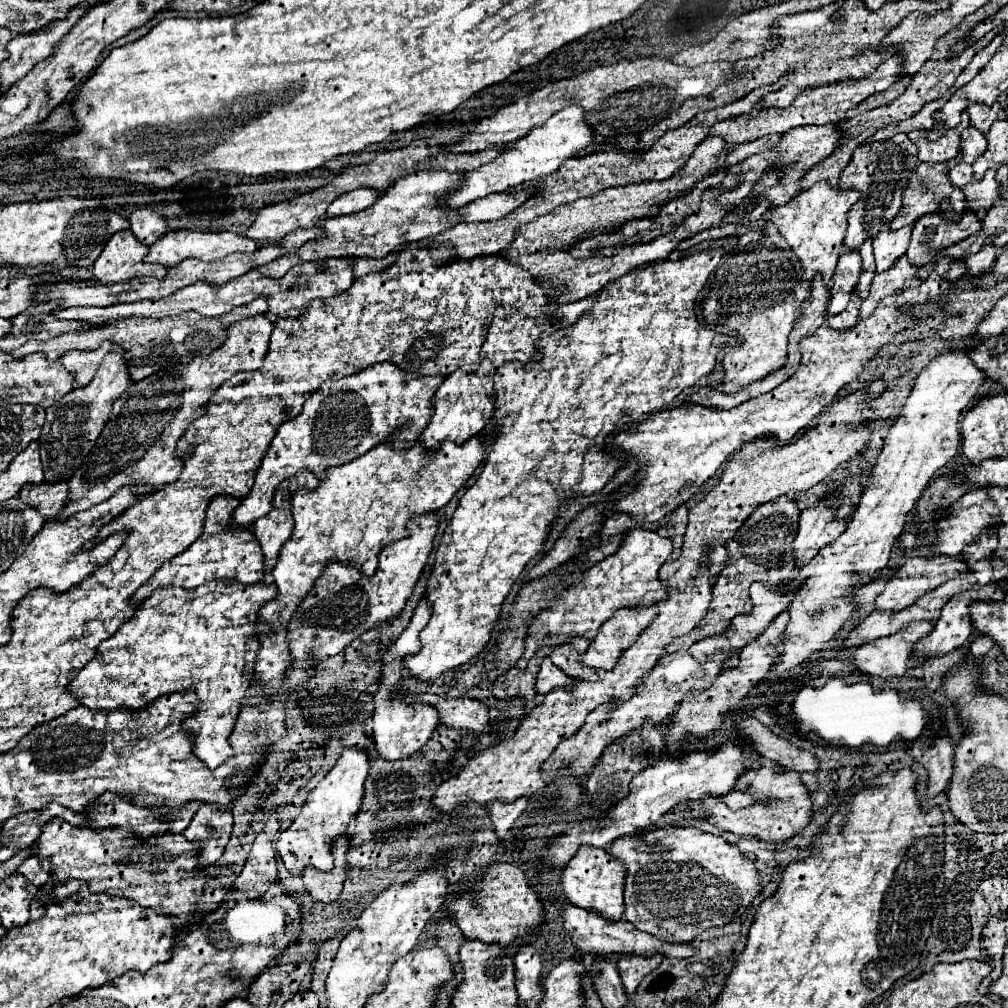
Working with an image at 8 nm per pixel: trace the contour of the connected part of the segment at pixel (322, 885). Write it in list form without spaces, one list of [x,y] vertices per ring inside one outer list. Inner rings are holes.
[[[340,836],[332,844],[332,856],[334,856],[334,868],[328,872],[316,870],[314,866],[306,866],[302,872],[304,888],[310,892],[314,900],[320,902],[332,902],[342,892],[342,884],[346,880],[346,852],[348,852],[350,840],[348,836]]]

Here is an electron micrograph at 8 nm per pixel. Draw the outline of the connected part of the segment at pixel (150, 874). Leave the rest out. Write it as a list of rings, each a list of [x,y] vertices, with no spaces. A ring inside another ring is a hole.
[[[58,818],[48,822],[38,838],[38,858],[52,860],[52,874],[56,880],[84,880],[92,892],[128,898],[154,910],[160,908],[160,914],[174,914],[186,924],[186,916],[196,910],[206,878],[196,864],[198,848],[196,842],[186,840],[182,834],[158,834],[144,840],[128,832],[128,828],[82,828],[70,826]]]

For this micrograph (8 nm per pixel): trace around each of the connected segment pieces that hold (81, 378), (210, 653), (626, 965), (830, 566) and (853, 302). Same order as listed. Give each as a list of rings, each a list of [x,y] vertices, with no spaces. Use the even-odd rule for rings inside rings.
[[[106,340],[96,350],[68,350],[62,356],[62,364],[72,374],[78,374],[78,386],[86,386],[94,378],[98,366],[102,362],[102,358],[110,350],[114,350],[114,344],[106,342]]]
[[[208,582],[194,590],[184,588],[162,588],[146,598],[134,612],[134,616],[124,622],[118,632],[98,646],[98,656],[88,662],[78,676],[66,686],[66,690],[90,710],[144,710],[154,700],[164,694],[174,692],[194,692],[198,696],[196,712],[182,720],[182,730],[194,738],[192,752],[210,770],[232,758],[234,750],[230,746],[230,734],[234,732],[242,698],[250,686],[256,656],[260,652],[260,638],[256,632],[258,610],[276,598],[276,586],[252,584],[240,586],[238,582]]]
[[[616,954],[616,964],[620,978],[624,982],[626,994],[634,994],[638,988],[638,982],[642,976],[650,974],[654,968],[658,968],[662,962],[662,954],[652,954],[652,956],[640,956],[640,954]]]
[[[966,350],[944,354],[920,372],[908,402],[890,428],[884,448],[872,468],[874,482],[862,494],[848,528],[832,544],[820,548],[820,560],[816,556],[806,564],[798,582],[794,582],[798,594],[790,602],[790,622],[780,642],[782,656],[766,678],[782,678],[786,670],[798,666],[812,652],[822,650],[824,644],[846,624],[854,612],[854,604],[850,598],[842,598],[844,590],[854,586],[854,582],[874,578],[874,574],[888,564],[894,538],[902,532],[902,526],[914,510],[924,486],[958,454],[962,414],[978,394],[978,386],[984,378],[986,374],[974,366]],[[818,608],[822,608],[822,612],[818,612]]]
[[[854,290],[850,302],[848,302],[848,308],[832,318],[828,318],[828,326],[830,328],[836,328],[836,330],[846,330],[850,326],[854,326],[854,322],[858,322],[858,310],[860,310],[860,304],[862,304],[862,298],[858,296],[858,292]]]

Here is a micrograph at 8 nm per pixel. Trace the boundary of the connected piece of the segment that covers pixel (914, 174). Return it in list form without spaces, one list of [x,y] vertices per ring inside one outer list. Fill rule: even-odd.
[[[962,154],[942,164],[918,164],[910,172],[904,194],[904,208],[892,220],[892,228],[908,226],[922,214],[936,212],[944,198],[952,202],[964,200],[964,192],[948,180],[948,172],[954,164],[960,162],[960,156]]]

